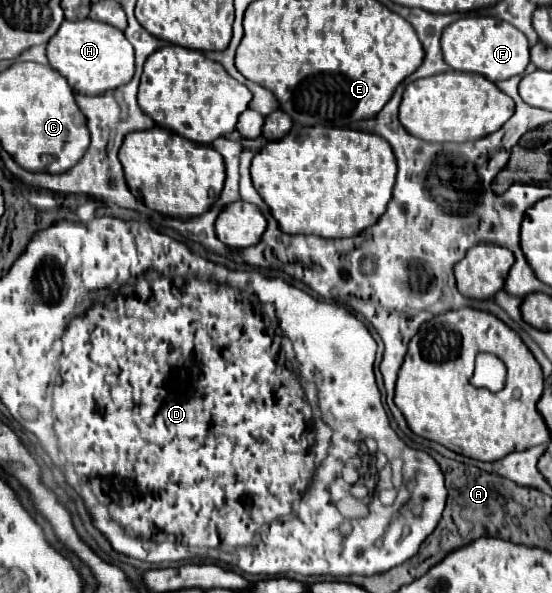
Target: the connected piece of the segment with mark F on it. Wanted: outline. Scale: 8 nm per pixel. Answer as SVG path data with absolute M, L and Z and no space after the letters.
M463 17L451 23L441 37L441 51L445 63L455 71L479 73L493 83L521 75L529 63L527 37L513 25L493 17Z

